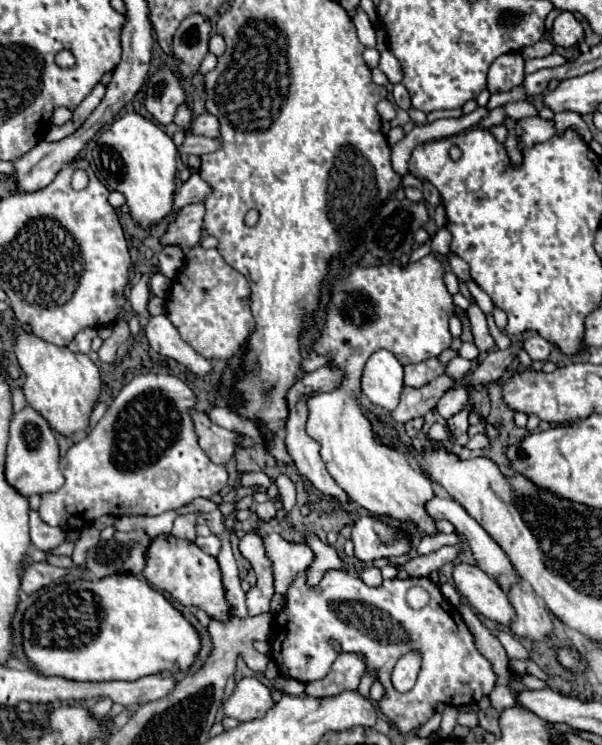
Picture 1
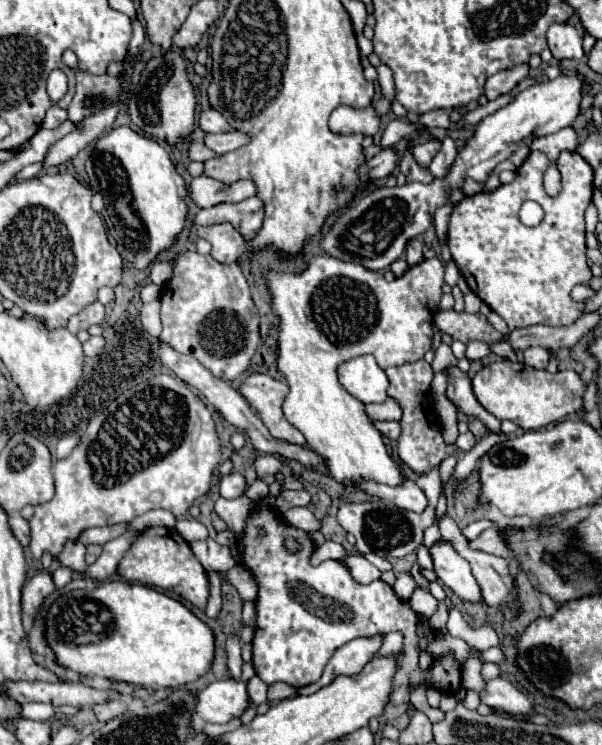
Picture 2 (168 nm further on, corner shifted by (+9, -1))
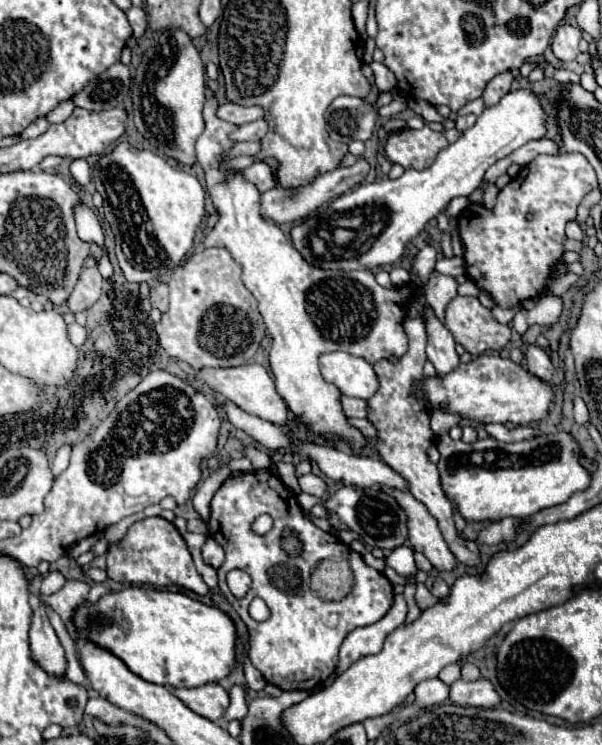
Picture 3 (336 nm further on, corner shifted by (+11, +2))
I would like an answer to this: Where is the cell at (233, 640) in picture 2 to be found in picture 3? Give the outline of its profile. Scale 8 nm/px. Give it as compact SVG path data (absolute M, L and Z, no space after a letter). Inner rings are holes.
M235 685L235 687L231 689L231 705L227 707L227 711L225 711L225 715L223 715L223 721L229 723L229 721L233 721L233 719L241 719L241 717L245 717L245 713L247 713L245 691L243 691L239 685Z

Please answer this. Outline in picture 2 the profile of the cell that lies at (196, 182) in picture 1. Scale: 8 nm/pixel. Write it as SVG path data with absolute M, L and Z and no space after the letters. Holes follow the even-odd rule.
M199 176L193 178L189 184L189 196L191 202L199 208L211 208L221 202L241 202L245 198L251 198L255 194L255 184L251 180L239 180L231 186L225 186L213 178Z

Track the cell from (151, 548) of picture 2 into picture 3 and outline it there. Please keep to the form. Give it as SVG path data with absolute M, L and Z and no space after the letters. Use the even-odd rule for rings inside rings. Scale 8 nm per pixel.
M149 517L129 527L125 539L119 545L113 545L107 553L107 573L113 581L121 583L139 583L139 585L149 583L157 587L179 585L183 589L195 591L197 595L207 595L209 591L209 587L195 569L185 539L181 537L173 523L161 517Z

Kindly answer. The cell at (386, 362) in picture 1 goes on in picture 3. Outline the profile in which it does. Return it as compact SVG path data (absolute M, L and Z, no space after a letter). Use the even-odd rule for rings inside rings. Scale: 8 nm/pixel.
M333 351L319 355L321 375L327 383L335 385L343 395L369 399L377 391L377 377L373 367L351 353Z

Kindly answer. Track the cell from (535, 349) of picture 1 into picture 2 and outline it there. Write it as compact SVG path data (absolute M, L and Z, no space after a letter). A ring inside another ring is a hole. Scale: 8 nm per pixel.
M531 346L523 352L523 360L527 366L533 366L537 370L543 370L549 362L549 352L545 348L539 348L539 346Z

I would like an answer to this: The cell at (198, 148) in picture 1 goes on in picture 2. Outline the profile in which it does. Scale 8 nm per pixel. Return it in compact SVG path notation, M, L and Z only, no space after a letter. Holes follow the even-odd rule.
M223 132L223 134L205 134L203 142L209 150L217 152L217 154L225 154L225 152L231 152L243 144L247 144L249 136L243 134L243 132Z

